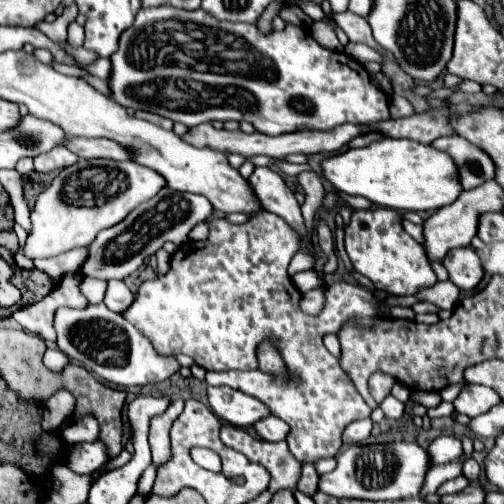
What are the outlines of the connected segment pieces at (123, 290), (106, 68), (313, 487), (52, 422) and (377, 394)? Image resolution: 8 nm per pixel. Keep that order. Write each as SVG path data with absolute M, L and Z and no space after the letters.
M122 280L108 282L104 304L114 312L124 312L134 302L134 294L130 294L130 288Z
M99 58L94 64L90 64L84 69L96 77L108 80L111 74L110 58Z
M312 464L302 466L302 476L298 482L298 490L302 490L306 496L314 496L318 490L318 474Z
M58 392L54 398L50 398L44 406L44 420L42 420L42 428L46 432L52 432L64 424L68 424L70 420L70 412L74 406L74 398L70 396L70 392Z
M376 372L370 376L370 382L368 382L368 388L370 388L370 394L378 404L390 394L392 386L394 386L396 380L392 380L390 374L384 374L384 372Z

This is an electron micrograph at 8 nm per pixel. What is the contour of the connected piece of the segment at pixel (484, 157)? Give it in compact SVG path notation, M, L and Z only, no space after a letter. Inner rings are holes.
M444 136L434 140L432 146L450 154L458 168L460 184L464 190L472 190L494 178L494 162L490 160L490 156L470 144L466 138Z

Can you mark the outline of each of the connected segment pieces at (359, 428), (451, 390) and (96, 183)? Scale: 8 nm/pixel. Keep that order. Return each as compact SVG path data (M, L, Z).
M371 418L352 422L350 426L346 428L346 432L344 432L344 436L342 436L342 442L344 442L344 444L356 444L356 442L362 442L364 438L368 438L372 426L373 422Z
M464 380L461 383L453 384L453 385L450 385L450 386L444 388L443 390L440 391L442 400L448 401L448 402L453 402L455 400L455 398L458 396L458 394L460 393L461 389L467 384L468 384L468 382L466 382Z
M80 160L64 168L52 184L38 196L30 220L32 230L24 244L24 256L30 260L58 256L72 248L94 242L100 230L122 222L138 204L154 198L164 186L164 178L146 166L116 160Z

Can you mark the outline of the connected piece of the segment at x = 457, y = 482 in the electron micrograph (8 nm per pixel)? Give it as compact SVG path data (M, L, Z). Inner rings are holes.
M458 476L458 478L454 478L454 480L444 482L444 484L438 488L438 494L440 494L440 496L444 496L444 494L454 494L454 492L464 490L466 486L468 486L468 480L466 480L464 476Z

